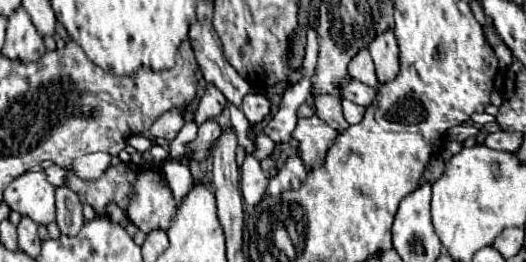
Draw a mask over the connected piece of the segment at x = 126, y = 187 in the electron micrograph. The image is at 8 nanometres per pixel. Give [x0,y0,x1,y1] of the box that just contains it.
[67,167,136,213]

